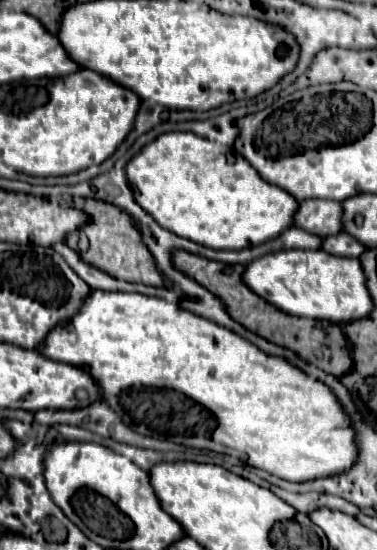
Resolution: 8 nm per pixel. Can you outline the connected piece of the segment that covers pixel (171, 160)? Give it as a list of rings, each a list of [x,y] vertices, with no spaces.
[[[171,133],[171,135],[159,135],[155,141],[147,143],[141,153],[137,153],[129,163],[127,163],[127,169],[125,169],[125,177],[129,181],[129,187],[133,189],[133,197],[135,201],[167,231],[171,233],[177,233],[179,237],[185,237],[189,241],[197,241],[199,245],[205,245],[205,247],[213,247],[213,249],[245,249],[249,245],[259,245],[261,241],[269,241],[273,237],[277,237],[277,233],[281,233],[281,229],[287,229],[293,221],[293,209],[297,207],[297,201],[283,189],[275,187],[275,185],[269,185],[267,181],[263,181],[259,177],[259,173],[237,153],[233,151],[231,147],[223,147],[223,145],[215,145],[211,141],[205,141],[205,139],[197,139],[195,135],[177,135],[177,133]]]

